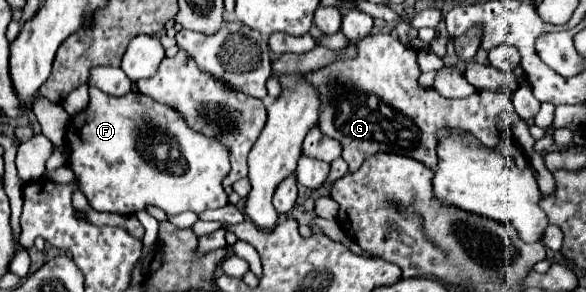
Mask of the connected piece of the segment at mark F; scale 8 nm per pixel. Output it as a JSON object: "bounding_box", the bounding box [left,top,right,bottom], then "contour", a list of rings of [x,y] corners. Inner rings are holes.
{"bounding_box":[64,87,230,215],"contour":[[[90,87],[90,103],[82,113],[70,119],[64,141],[70,157],[68,167],[74,171],[78,189],[86,195],[94,211],[134,215],[146,211],[148,205],[154,205],[166,215],[178,215],[184,211],[202,213],[220,209],[228,203],[222,179],[230,173],[230,149],[216,137],[194,133],[182,113],[136,91],[130,91],[124,97],[112,97]],[[144,111],[148,113],[146,119]],[[144,129],[166,131],[174,137],[178,151],[186,159],[182,175],[158,171],[154,163],[142,157],[136,143],[140,143],[140,131]]]}

